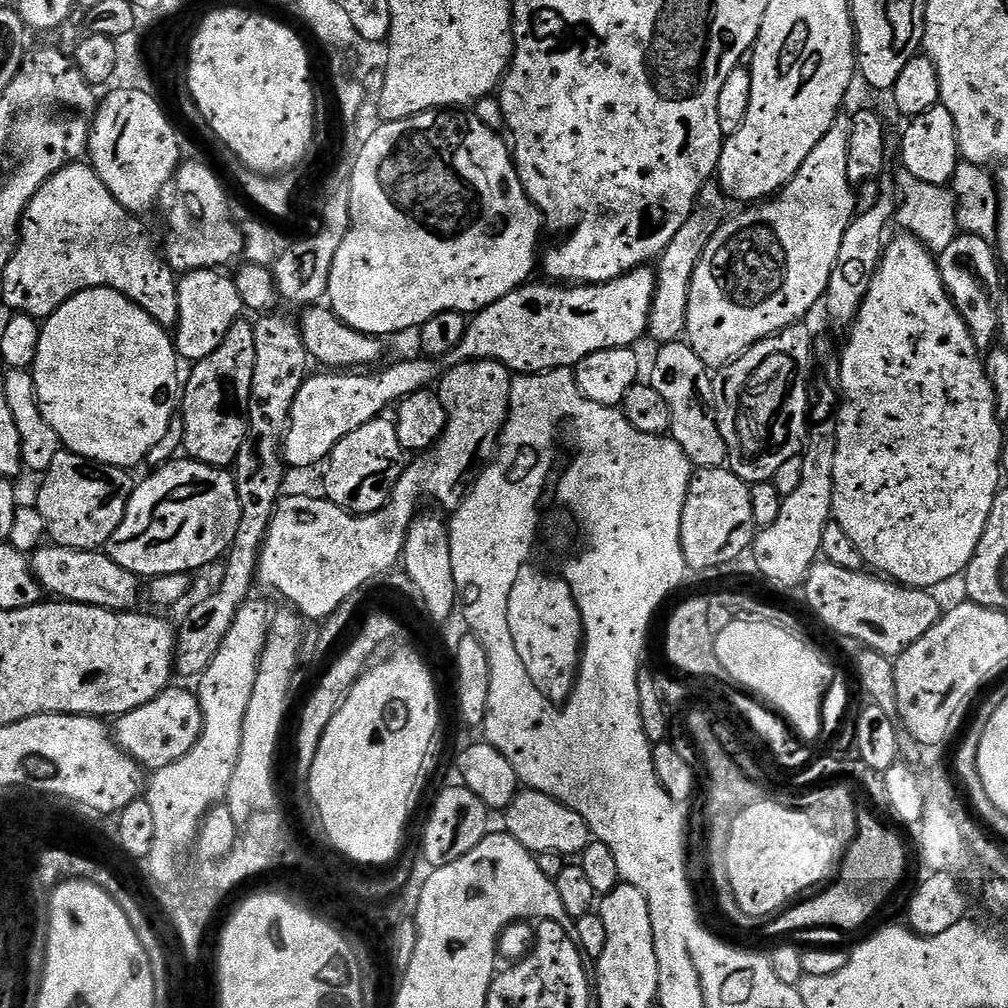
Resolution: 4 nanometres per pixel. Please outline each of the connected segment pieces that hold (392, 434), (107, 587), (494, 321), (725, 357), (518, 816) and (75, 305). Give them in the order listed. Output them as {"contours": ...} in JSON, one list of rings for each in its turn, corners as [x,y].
{"contours":[[[[388,418],[371,420],[346,434],[346,438],[334,446],[323,469],[323,495],[353,516],[369,516],[384,508],[406,467],[406,453],[398,442],[396,425],[391,419],[384,419]]],[[[41,546],[38,551],[31,553],[30,559],[32,573],[44,587],[45,593],[57,601],[98,606],[115,612],[130,612],[141,607],[141,579],[118,566],[107,551]]],[[[651,267],[635,268],[633,272],[605,284],[557,286],[552,282],[536,283],[529,282],[522,288],[515,288],[506,294],[506,298],[475,313],[468,320],[462,342],[458,342],[456,349],[447,356],[447,363],[454,365],[464,364],[468,360],[496,360],[513,374],[539,374],[572,370],[578,362],[582,362],[582,358],[598,350],[631,348],[639,345],[640,339],[645,339],[656,289],[656,274]]],[[[837,118],[830,126],[830,130],[826,130],[822,142],[818,142],[818,146],[814,146],[814,150],[810,150],[806,162],[802,162],[798,174],[794,174],[794,178],[789,184],[784,185],[775,196],[757,203],[755,206],[745,207],[748,209],[745,212],[738,213],[737,216],[735,213],[731,218],[725,220],[724,225],[718,230],[718,234],[714,234],[714,238],[710,238],[710,246],[706,246],[706,250],[694,270],[694,278],[690,286],[690,298],[686,306],[686,326],[684,327],[687,344],[692,347],[694,354],[698,354],[698,358],[702,358],[702,362],[709,370],[719,370],[725,364],[731,364],[742,353],[750,350],[758,342],[765,340],[767,336],[777,336],[783,328],[801,323],[805,319],[803,316],[819,300],[821,303],[825,299],[830,274],[834,270],[834,262],[838,262],[838,249],[842,246],[842,234],[846,234],[852,217],[857,215],[858,212],[858,196],[846,174],[846,150],[848,149],[849,138],[848,120]]],[[[524,788],[517,792],[514,802],[503,809],[504,828],[511,839],[522,842],[526,850],[541,856],[542,854],[558,854],[565,858],[579,857],[594,837],[588,828],[586,818],[578,814],[578,810],[570,810],[562,802],[550,798],[550,794],[542,794],[533,788]]],[[[91,288],[67,300],[55,314],[43,321],[36,363],[32,365],[30,371],[36,383],[36,397],[42,414],[46,422],[54,426],[61,445],[67,451],[84,456],[87,460],[94,460],[97,464],[109,464],[115,468],[132,470],[135,469],[135,464],[143,465],[147,461],[150,450],[154,450],[155,444],[162,439],[162,434],[166,434],[166,426],[170,426],[172,417],[177,415],[178,405],[182,399],[182,372],[180,376],[179,366],[181,367],[173,337],[154,317],[146,314],[146,310],[142,310],[133,300],[127,300],[113,288]]]]}

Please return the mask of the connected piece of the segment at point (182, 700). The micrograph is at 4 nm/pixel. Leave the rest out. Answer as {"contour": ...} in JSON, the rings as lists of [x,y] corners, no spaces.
{"contour":[[[169,686],[146,706],[117,717],[114,722],[114,739],[137,764],[153,772],[185,757],[197,744],[203,725],[199,697],[193,691],[191,693],[184,688]]]}

